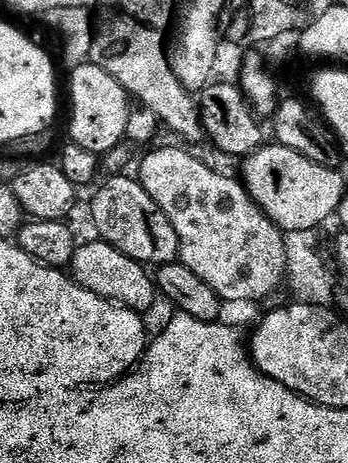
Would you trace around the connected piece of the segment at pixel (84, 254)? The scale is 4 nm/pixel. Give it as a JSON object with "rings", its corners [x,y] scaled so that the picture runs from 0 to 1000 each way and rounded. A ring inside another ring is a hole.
{"rings":[[[236,523],[224,531],[204,570],[210,609],[227,613],[239,624],[273,633],[287,646],[313,646],[325,654],[348,657],[351,663],[374,663],[376,670],[397,676],[420,676],[417,672],[434,670],[440,652],[457,646],[443,596],[408,570],[342,546],[342,538],[330,538],[316,525],[276,523]]]}

